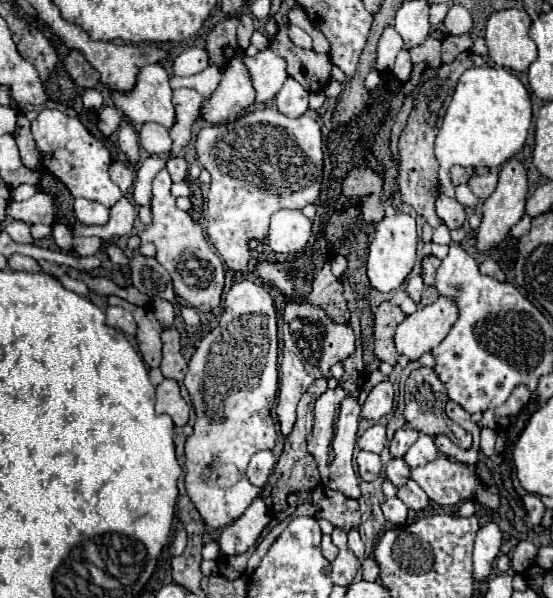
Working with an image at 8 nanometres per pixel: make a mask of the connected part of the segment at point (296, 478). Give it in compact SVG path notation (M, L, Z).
M320 378L316 380L316 384L312 384L304 396L300 398L298 402L298 418L296 418L296 424L294 424L294 430L292 434L286 438L286 444L284 444L284 452L274 468L274 474L270 476L270 486L266 486L260 496L266 500L266 506L272 510L272 512L282 512L286 510L286 498L288 494L292 492L302 492L302 490L314 490L318 484L320 484L320 474L318 474L318 468L316 468L316 462L312 458L312 454L306 450L306 442L308 442L308 436L312 432L312 422L314 422L314 402L328 390L326 386L326 378Z

